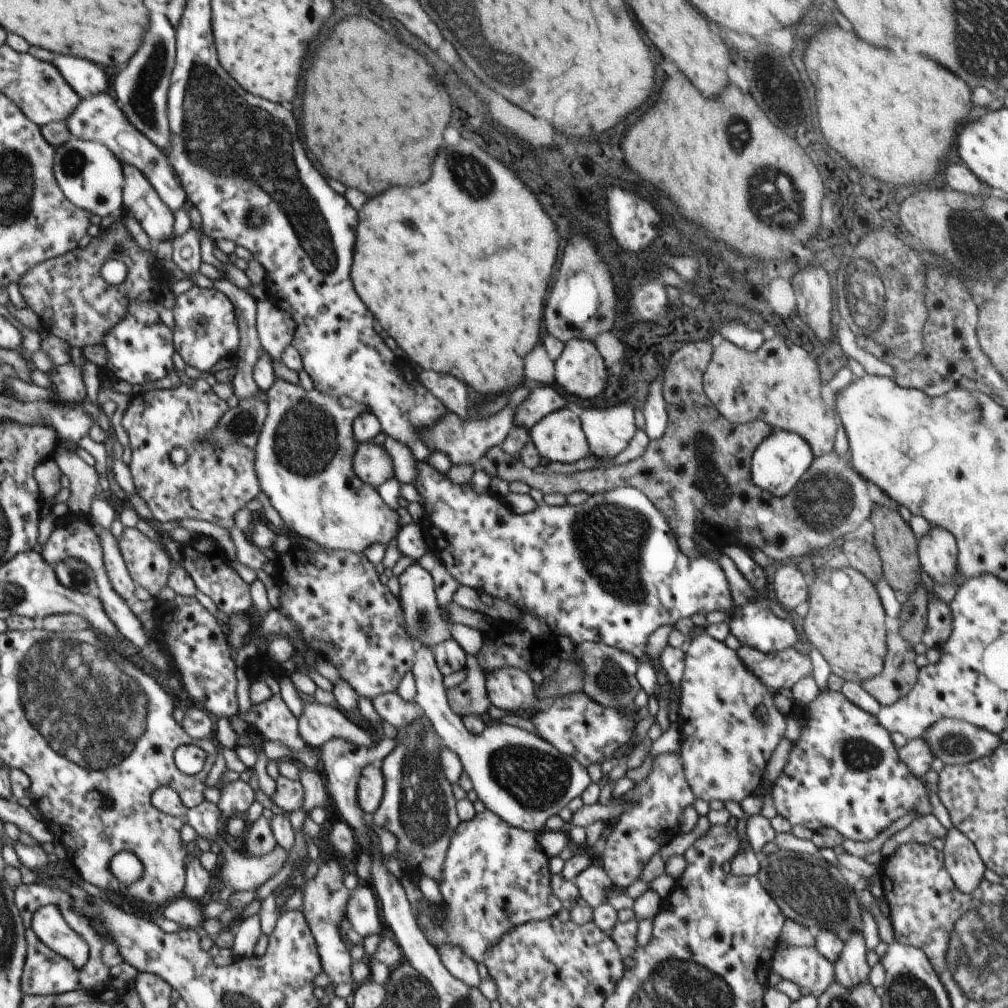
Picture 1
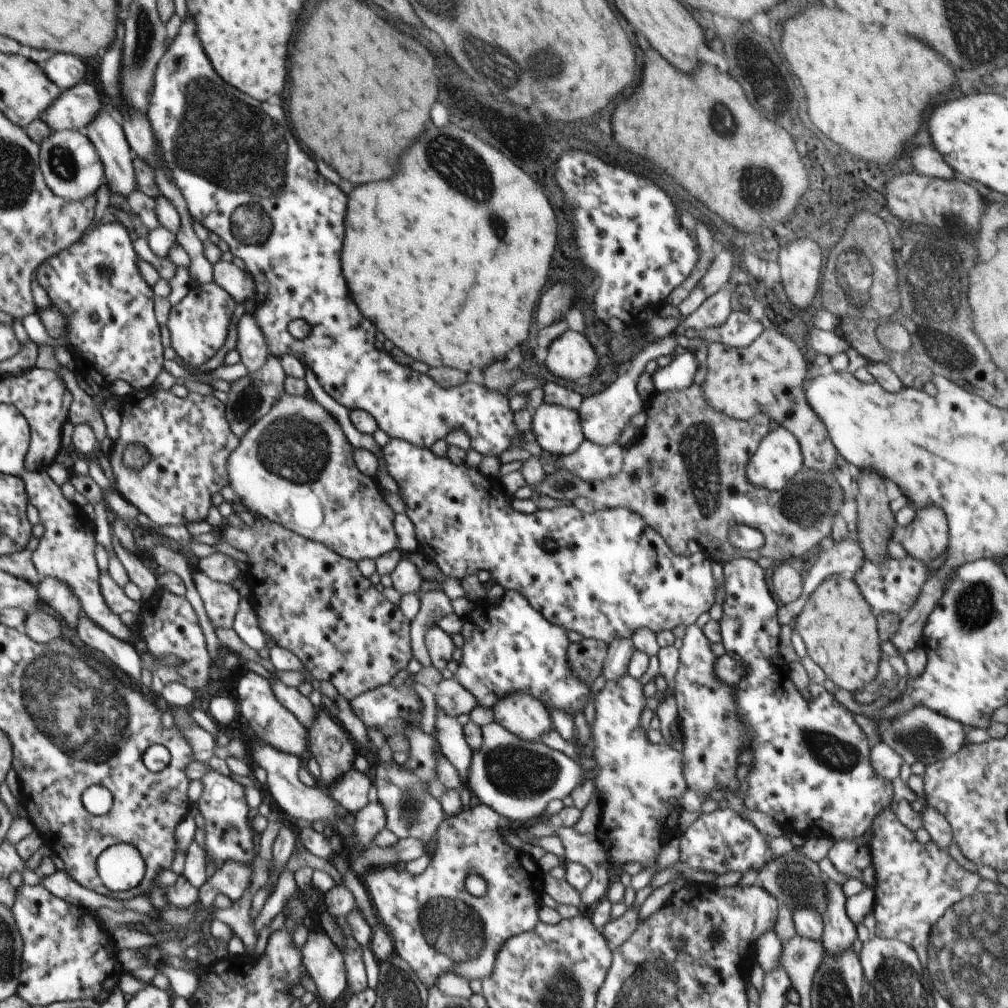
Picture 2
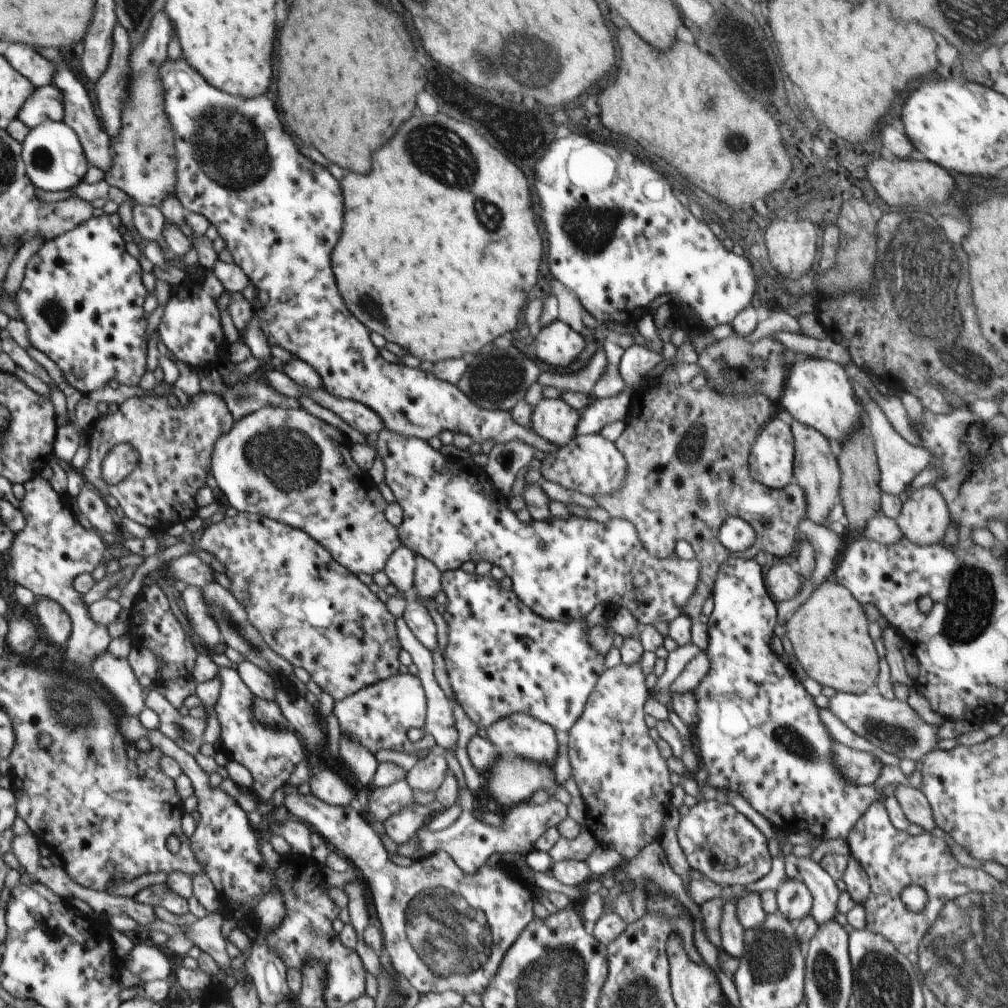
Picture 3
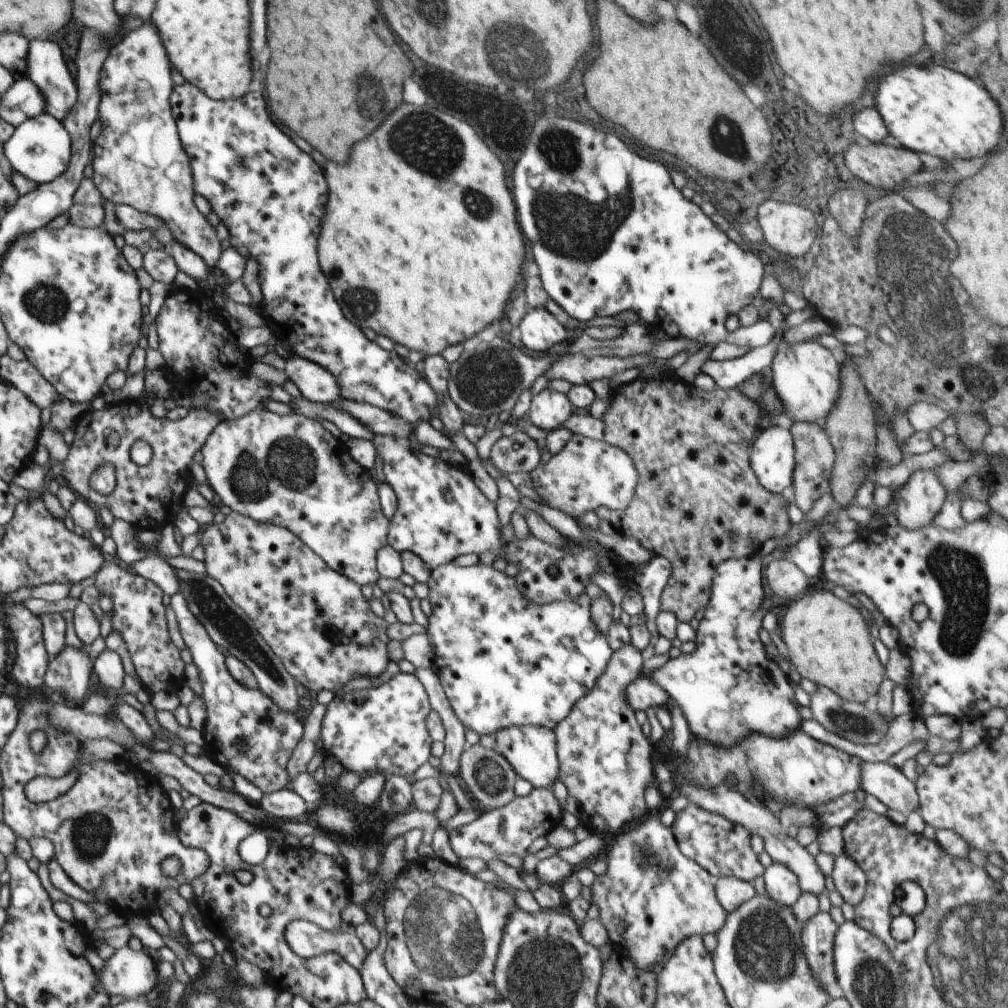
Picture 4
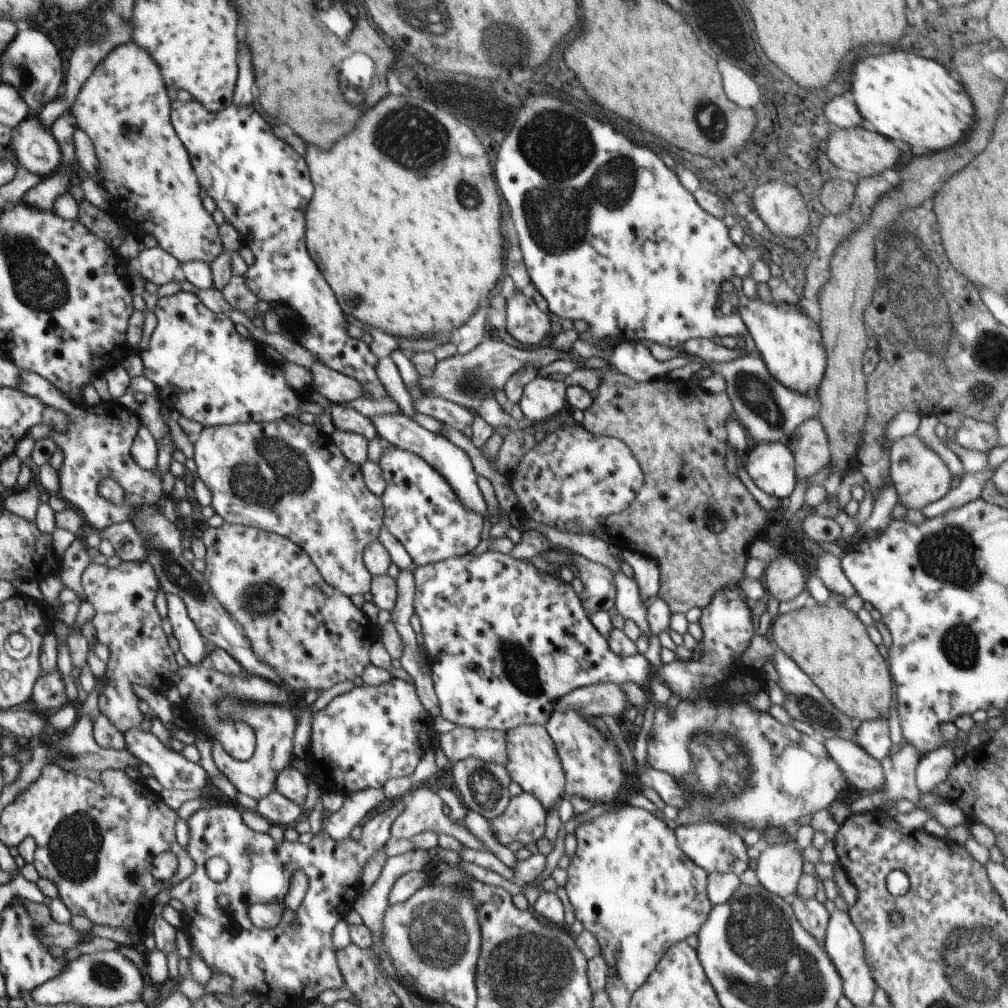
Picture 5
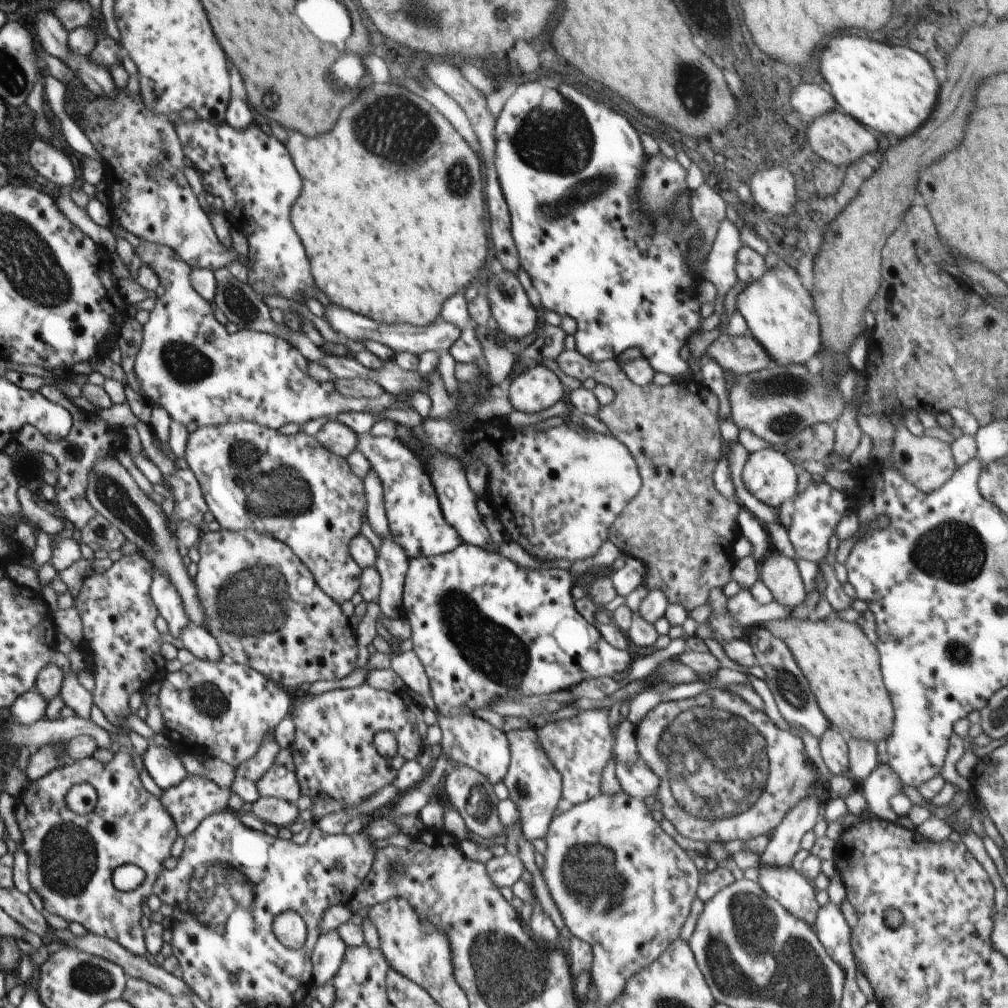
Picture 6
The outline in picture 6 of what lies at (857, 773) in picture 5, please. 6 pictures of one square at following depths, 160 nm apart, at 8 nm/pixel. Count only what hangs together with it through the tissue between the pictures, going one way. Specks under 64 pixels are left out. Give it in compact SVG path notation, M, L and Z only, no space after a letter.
M828 729L819 739L822 758L830 772L847 775L849 772L849 746L842 735Z

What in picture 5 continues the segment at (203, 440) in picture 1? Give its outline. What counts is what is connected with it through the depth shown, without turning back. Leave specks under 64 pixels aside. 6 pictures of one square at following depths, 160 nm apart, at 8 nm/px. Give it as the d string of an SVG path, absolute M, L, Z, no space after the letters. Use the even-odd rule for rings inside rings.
M20 370L20 378L17 388L21 391L25 391L26 394L38 397L46 405L54 407L68 416L67 422L69 425L65 428L65 431L51 430L50 425L42 425L31 430L30 436L34 438L35 442L40 439L51 438L56 446L62 448L64 452L64 461L59 469L58 494L68 502L69 506L72 506L74 510L80 514L86 524L88 523L88 526L102 531L113 524L130 521L135 517L139 509L150 507L151 505L158 506L158 502L163 494L169 496L169 489L171 488L169 470L170 463L174 460L171 457L171 454L174 454L174 451L177 450L169 432L164 434L164 437L158 440L159 450L157 470L142 470L142 468L136 464L136 461L132 456L128 456L128 452L130 452L130 444L132 444L132 440L136 438L136 432L138 432L138 428L140 428L140 420L138 420L138 416L136 416L136 413L132 412L130 409L128 409L128 412L130 412L130 418L128 418L128 420L130 420L130 422L128 422L128 432L126 432L124 422L118 420L118 418L114 418L110 412L106 412L104 409L106 408L106 402L104 402L104 407L94 406L91 408L102 409L104 416L96 416L96 414L84 412L82 408L76 408L76 404L72 402L58 387L55 387L51 382L48 382L48 380L32 371ZM105 478L116 480L125 492L122 502L119 502L119 504L113 503L100 495L100 482L104 481Z

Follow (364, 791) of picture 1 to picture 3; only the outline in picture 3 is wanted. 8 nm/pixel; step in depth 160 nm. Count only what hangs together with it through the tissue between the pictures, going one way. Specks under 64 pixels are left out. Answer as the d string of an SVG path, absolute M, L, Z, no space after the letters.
M330 768L312 775L308 782L311 784L312 794L331 805L347 807L358 794L356 787Z

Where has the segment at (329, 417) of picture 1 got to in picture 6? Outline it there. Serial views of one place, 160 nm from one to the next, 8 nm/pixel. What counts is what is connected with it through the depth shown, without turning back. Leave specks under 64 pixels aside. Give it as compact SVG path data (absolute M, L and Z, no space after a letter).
M240 420L234 423L226 423L222 426L198 427L195 432L189 434L185 459L189 464L190 470L198 479L207 507L210 512L212 512L215 520L219 522L222 529L228 529L229 531L254 529L262 534L269 533L270 536L287 544L294 551L294 554L298 555L298 558L301 558L301 561L310 569L318 586L326 592L330 598L339 602L340 605L346 602L346 600L350 600L356 592L359 592L363 569L361 566L358 566L358 563L352 558L349 546L350 541L361 534L360 528L362 528L362 522L364 522L367 517L367 496L363 480L354 474L346 458L334 454L331 450L322 446L322 443L318 442L315 436L308 435L303 431L293 435L284 435L280 433L278 429L265 427L257 422Z

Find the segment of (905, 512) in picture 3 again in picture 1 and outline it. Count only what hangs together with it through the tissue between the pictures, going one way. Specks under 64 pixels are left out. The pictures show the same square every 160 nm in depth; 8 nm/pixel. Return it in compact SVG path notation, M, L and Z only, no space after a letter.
M931 526L931 531L917 540L917 553L927 578L949 585L957 572L958 545L954 535L946 529Z

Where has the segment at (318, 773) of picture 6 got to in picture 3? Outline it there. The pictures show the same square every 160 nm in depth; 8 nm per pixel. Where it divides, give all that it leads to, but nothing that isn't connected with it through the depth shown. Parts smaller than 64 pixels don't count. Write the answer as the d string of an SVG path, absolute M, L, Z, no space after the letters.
M398 672L346 698L335 700L333 713L340 722L342 735L358 741L374 754L382 749L414 754L436 746L435 738L430 733L425 733L422 739L415 742L408 739L408 730L424 726L427 717L427 698L424 687L419 677L410 673Z

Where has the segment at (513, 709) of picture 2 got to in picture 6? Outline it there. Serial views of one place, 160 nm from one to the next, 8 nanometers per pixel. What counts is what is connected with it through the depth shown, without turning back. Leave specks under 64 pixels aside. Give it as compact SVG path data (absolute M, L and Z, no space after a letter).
M533 726L507 732L511 761L502 782L507 786L509 799L521 810L521 821L526 839L545 838L551 820L561 815L557 808L562 797L563 780L560 771L548 758L547 752L539 743L537 729Z

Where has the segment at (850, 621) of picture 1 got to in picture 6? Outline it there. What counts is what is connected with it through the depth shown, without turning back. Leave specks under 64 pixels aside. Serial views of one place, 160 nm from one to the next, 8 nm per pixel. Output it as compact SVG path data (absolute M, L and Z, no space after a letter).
M838 614L812 621L788 617L766 621L762 626L782 639L793 652L803 675L808 679L820 710L838 728L848 730L854 739L878 744L891 735L894 709L881 673L877 646L856 622L848 622Z

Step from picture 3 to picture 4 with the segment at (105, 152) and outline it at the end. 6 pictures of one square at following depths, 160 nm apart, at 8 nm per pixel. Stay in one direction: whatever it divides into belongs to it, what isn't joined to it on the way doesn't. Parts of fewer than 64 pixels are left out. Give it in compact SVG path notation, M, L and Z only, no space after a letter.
M42 40L32 42L28 48L28 56L26 56L26 76L42 92L45 112L62 123L62 120L68 116L68 112L72 110L72 106L76 104L78 94L76 82L68 71L64 56L60 52L60 46L54 42L42 42Z

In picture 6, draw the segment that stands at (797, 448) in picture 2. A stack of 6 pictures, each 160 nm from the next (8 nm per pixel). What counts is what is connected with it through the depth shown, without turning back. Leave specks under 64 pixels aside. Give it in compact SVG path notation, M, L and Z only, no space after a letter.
M771 447L749 453L742 473L746 488L758 500L778 508L786 500L792 500L798 495L796 492L797 476L797 467L789 457Z

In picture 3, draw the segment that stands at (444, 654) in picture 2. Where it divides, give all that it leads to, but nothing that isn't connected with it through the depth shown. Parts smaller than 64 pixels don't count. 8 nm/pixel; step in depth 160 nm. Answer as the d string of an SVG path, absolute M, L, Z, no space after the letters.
M408 597L406 608L402 616L407 622L408 628L414 636L428 649L438 649L438 639L436 639L436 624L428 609L415 598Z

